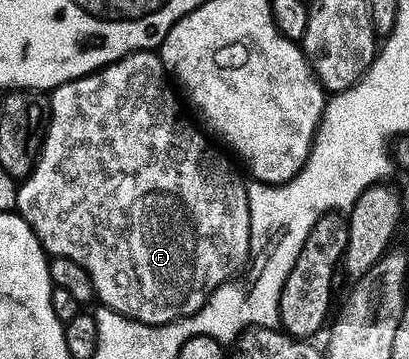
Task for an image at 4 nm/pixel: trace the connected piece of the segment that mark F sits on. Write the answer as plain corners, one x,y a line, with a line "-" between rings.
136,51
134,55
125,57
116,63
110,63
110,65
103,68
102,71
95,71
92,75
86,75
84,79
75,79
72,83
61,85
55,91
50,92
50,127
47,129
46,138
42,140
42,150
38,152
35,169
27,179
19,183
19,196
17,197
18,214
22,215
23,220
33,229
33,233
41,241
43,250
47,252
48,256
69,258
75,261
77,265
81,265
89,277
92,278
98,302
102,304
102,306
107,307
111,311
115,311
118,315
125,316
127,319
135,319
139,323
144,323
150,327
164,327
170,323
179,323
183,319
193,317
210,301
213,297
213,293
217,289
221,289
225,284
230,283
232,279
236,278
236,276
248,266
251,258
251,214
249,213
249,197
247,196
248,184
246,182
243,183
244,176
242,174
239,176
238,173
235,172
236,164
234,162
231,164
230,161
183,116
183,107
179,104
178,97
175,96
176,88
173,86
173,83
173,88
171,88
170,82
172,83
172,80
169,78
169,72
166,65
163,63
162,54
153,51

